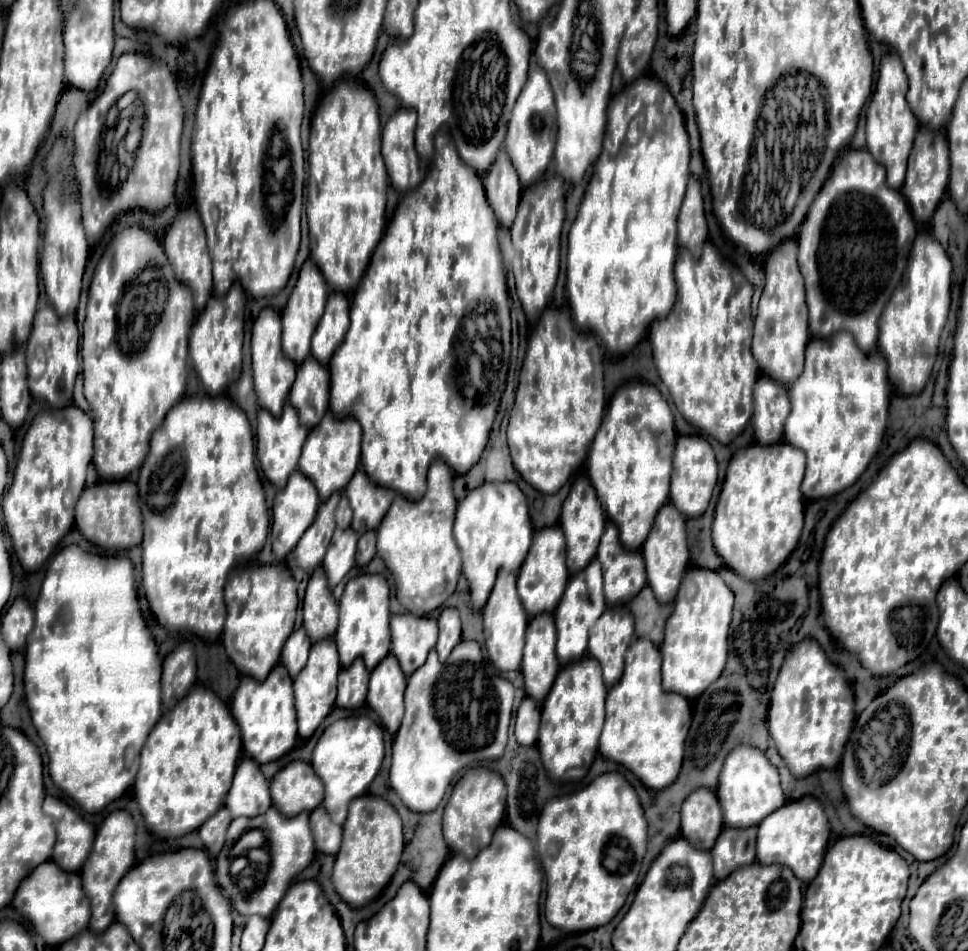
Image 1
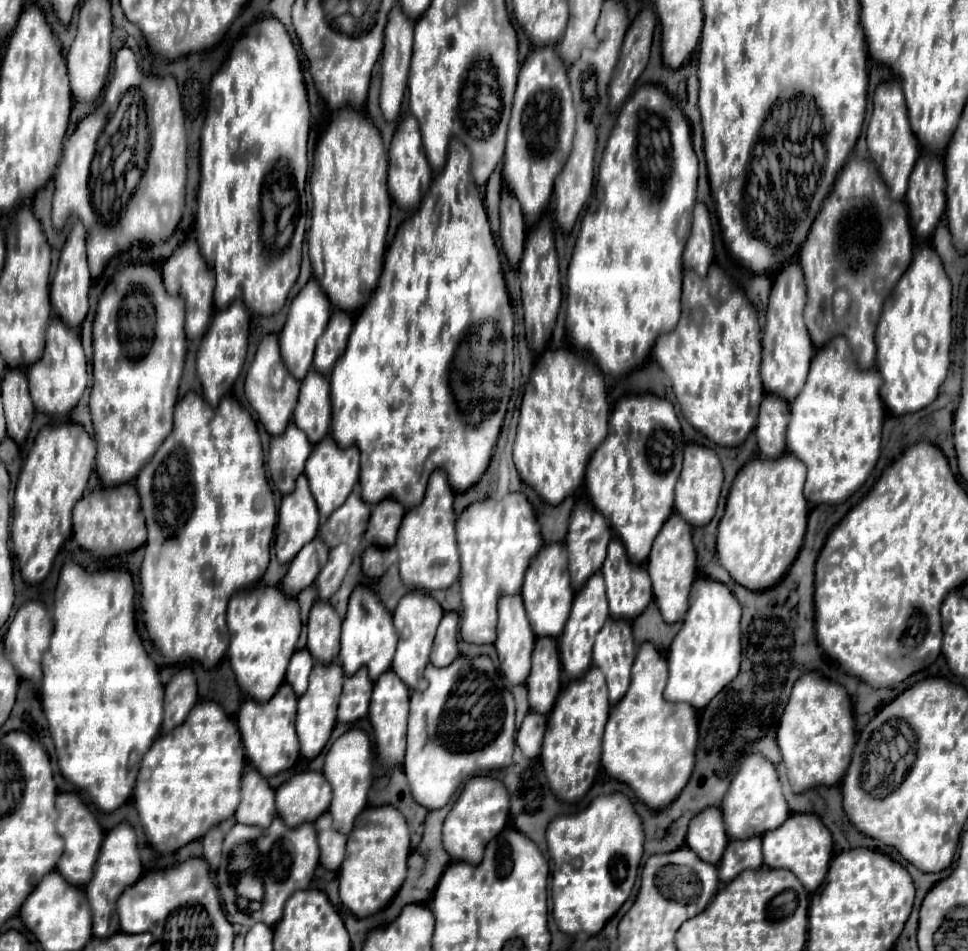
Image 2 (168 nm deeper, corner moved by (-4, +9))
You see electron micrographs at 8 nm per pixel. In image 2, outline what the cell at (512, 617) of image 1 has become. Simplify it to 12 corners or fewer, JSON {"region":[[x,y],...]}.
{"region":[[521,595],[499,597],[495,649],[511,685],[525,683],[535,633]]}

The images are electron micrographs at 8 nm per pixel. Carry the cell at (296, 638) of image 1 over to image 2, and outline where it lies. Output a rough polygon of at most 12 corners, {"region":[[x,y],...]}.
{"region":[[309,649],[293,653],[287,681],[297,695],[307,689],[313,657]]}

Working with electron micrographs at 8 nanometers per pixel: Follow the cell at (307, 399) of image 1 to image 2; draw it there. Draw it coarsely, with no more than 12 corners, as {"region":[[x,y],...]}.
{"region":[[329,379],[301,381],[293,423],[321,441],[329,429]]}

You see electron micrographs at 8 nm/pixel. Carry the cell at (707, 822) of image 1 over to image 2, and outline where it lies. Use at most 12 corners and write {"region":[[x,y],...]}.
{"region":[[719,807],[689,821],[687,847],[719,863],[729,837]]}

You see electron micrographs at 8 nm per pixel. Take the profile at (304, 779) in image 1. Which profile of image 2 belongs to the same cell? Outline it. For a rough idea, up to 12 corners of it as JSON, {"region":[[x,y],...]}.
{"region":[[301,771],[277,787],[287,825],[315,821],[331,803],[319,771]]}

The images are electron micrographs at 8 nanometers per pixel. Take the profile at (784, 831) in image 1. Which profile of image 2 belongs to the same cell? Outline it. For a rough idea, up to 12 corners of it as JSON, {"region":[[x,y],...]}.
{"region":[[791,813],[763,835],[765,865],[791,869],[809,893],[825,879],[831,831]]}

